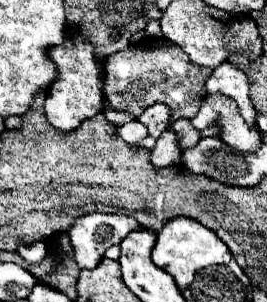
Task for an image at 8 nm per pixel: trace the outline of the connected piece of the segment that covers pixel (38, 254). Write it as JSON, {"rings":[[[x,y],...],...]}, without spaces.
{"rings":[[[36,242],[36,244],[22,244],[18,248],[18,254],[28,262],[28,264],[40,264],[40,260],[44,260],[44,256],[48,254],[46,242]]]}

